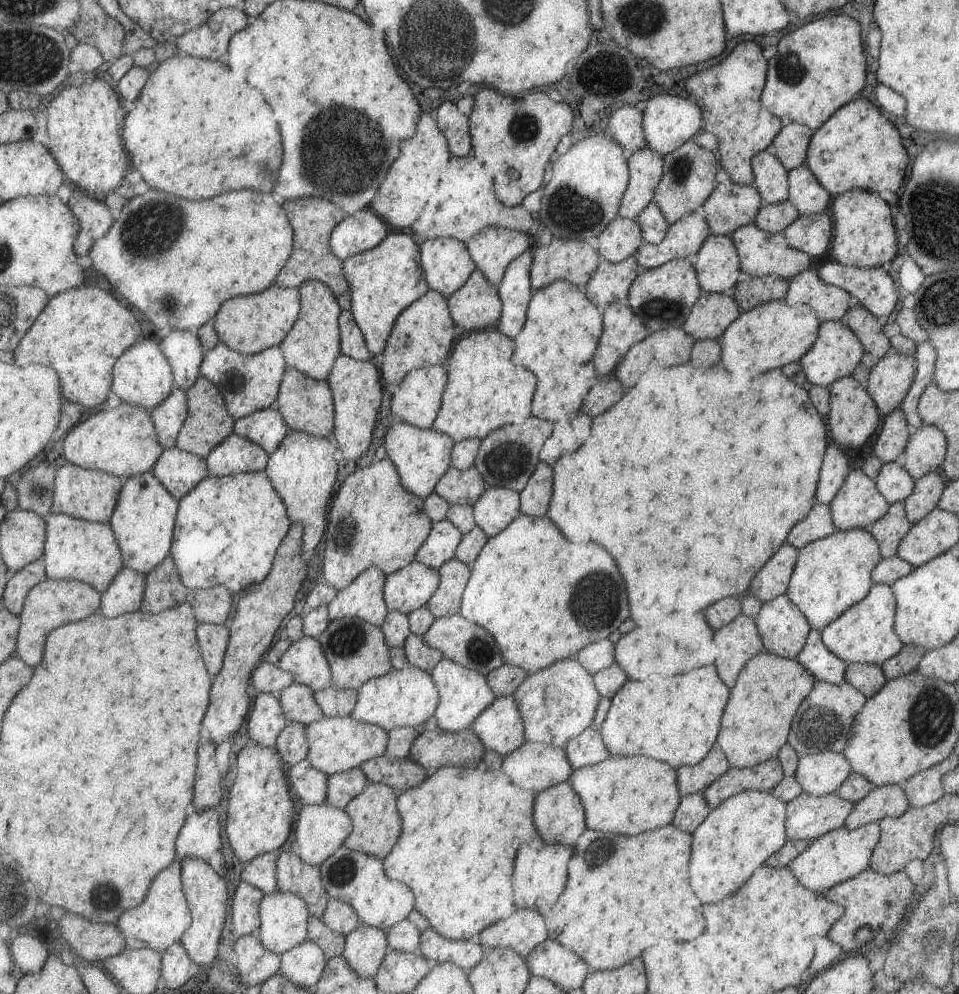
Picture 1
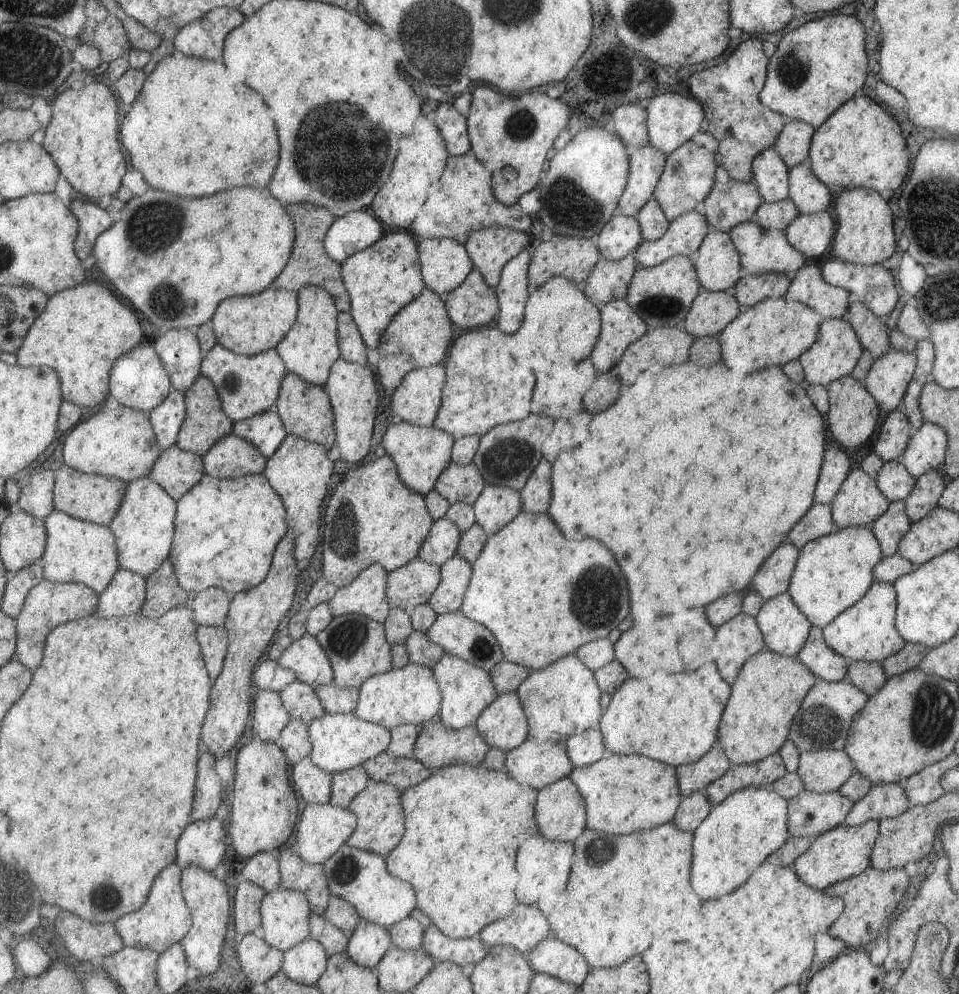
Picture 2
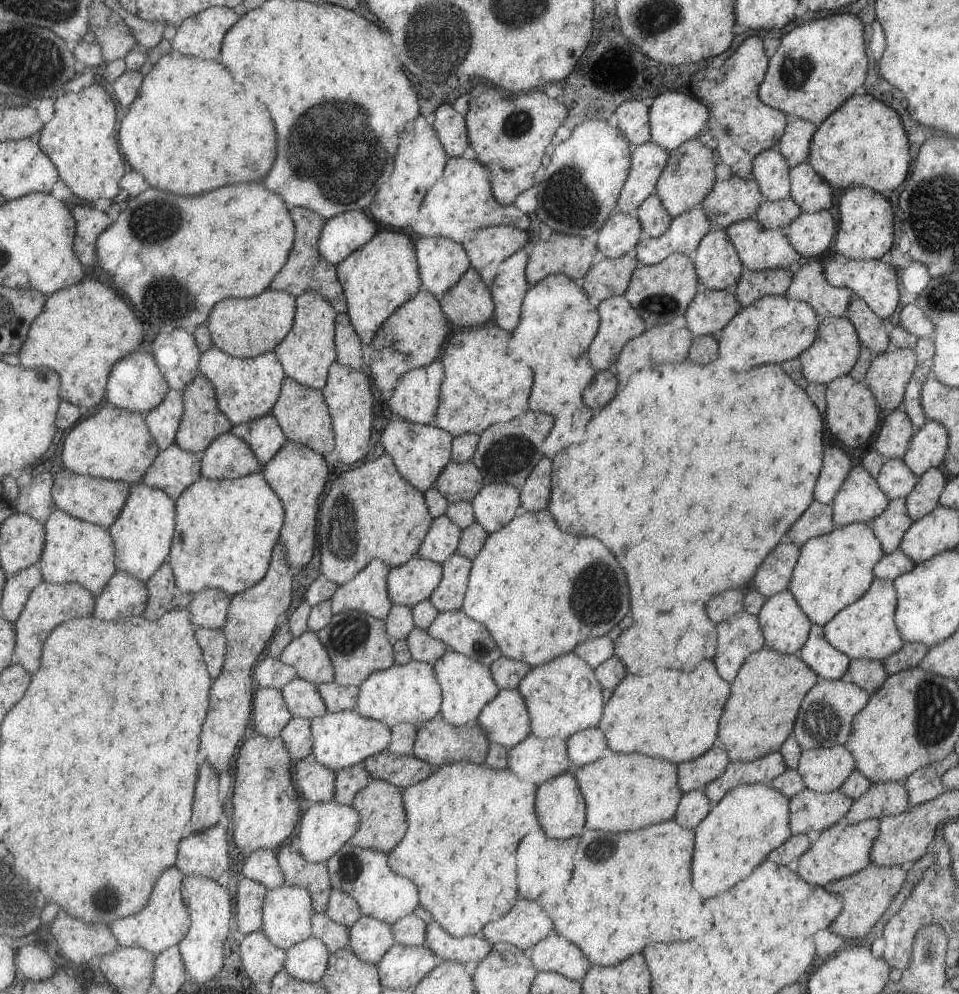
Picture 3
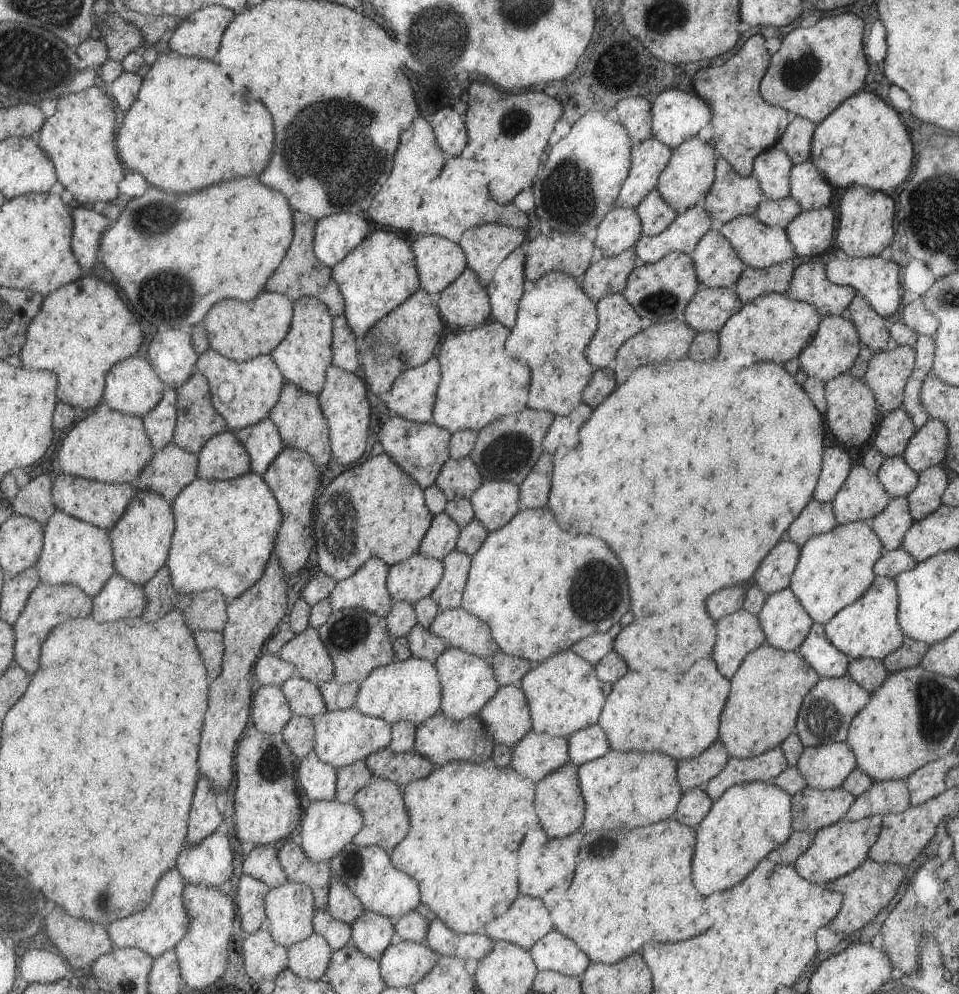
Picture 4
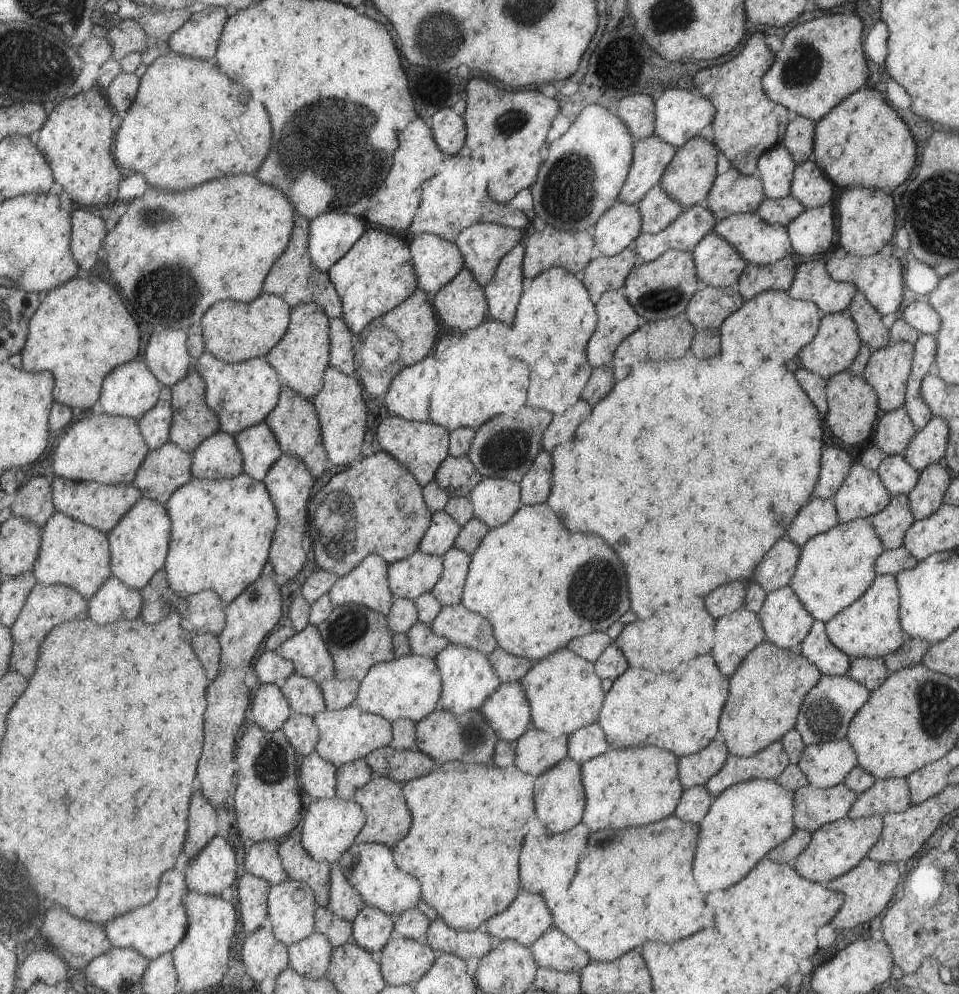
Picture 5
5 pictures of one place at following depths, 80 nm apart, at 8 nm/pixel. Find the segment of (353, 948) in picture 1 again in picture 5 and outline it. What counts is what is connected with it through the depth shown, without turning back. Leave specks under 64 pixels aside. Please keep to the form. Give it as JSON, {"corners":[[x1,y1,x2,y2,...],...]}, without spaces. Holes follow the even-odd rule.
{"corners":[[364,905,352,922,352,942,377,956,385,943,394,936,393,919,379,909]]}

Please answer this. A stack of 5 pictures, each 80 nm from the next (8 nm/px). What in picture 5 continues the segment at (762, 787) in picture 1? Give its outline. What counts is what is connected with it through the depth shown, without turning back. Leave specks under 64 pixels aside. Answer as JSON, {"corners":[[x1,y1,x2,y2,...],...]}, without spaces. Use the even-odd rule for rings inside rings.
{"corners":[[780,741,772,742,750,757,727,755,721,770,707,780,704,787,714,799,728,786,751,779,773,780,788,765,788,756]]}

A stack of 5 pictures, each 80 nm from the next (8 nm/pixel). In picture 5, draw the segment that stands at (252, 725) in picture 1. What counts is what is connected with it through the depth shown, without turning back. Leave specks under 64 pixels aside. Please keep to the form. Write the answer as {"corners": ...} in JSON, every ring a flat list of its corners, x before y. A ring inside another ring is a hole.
{"corners":[[262,683,255,691,252,714,255,722,266,731,279,730,292,713,288,699,277,684]]}

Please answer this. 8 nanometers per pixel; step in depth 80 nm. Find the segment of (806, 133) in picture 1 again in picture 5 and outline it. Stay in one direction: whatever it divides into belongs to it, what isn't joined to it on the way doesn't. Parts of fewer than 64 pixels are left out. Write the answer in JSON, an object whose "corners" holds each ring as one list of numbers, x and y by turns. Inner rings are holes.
{"corners":[[795,115,787,123,781,144,789,151,795,164,811,160,815,123,801,115]]}

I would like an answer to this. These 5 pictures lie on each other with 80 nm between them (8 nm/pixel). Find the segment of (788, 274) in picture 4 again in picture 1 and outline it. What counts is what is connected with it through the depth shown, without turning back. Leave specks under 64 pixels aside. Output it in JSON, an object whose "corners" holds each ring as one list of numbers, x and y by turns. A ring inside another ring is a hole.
{"corners":[[773,275,750,277,734,284,732,299,737,303,740,312,745,312,761,303,783,299,788,281]]}

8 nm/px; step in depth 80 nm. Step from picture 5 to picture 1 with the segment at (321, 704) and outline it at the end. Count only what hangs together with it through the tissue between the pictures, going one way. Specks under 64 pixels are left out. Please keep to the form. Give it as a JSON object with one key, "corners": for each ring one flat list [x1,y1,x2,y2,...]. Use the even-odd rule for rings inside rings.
{"corners":[[293,682,287,689,280,690,277,697,288,722,307,727,324,717,316,702,315,692,308,686]]}

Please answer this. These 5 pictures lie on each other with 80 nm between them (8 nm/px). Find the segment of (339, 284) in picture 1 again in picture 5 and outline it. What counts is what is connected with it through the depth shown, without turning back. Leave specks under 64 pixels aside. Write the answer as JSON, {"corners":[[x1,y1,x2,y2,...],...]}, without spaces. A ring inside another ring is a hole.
{"corners":[[296,213,296,222,292,228,291,240,287,248,277,258,269,276,264,292,280,296,290,307,301,303,314,302,324,307,324,313,332,318,342,318,342,304,331,279,326,272,320,271,313,263,308,251,309,220]]}

